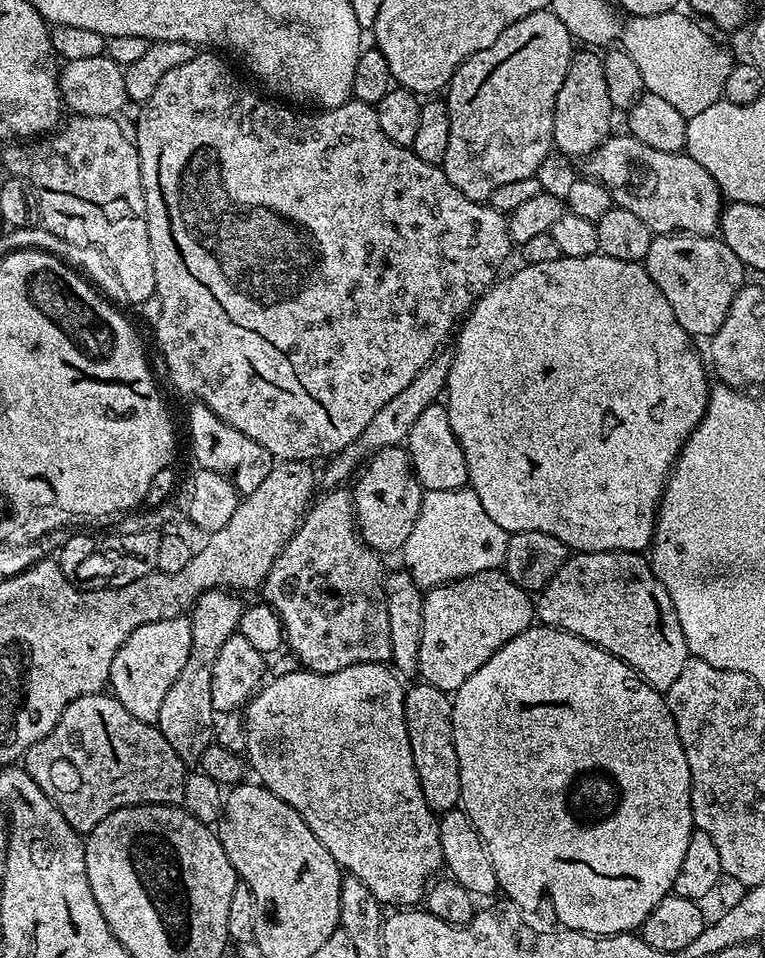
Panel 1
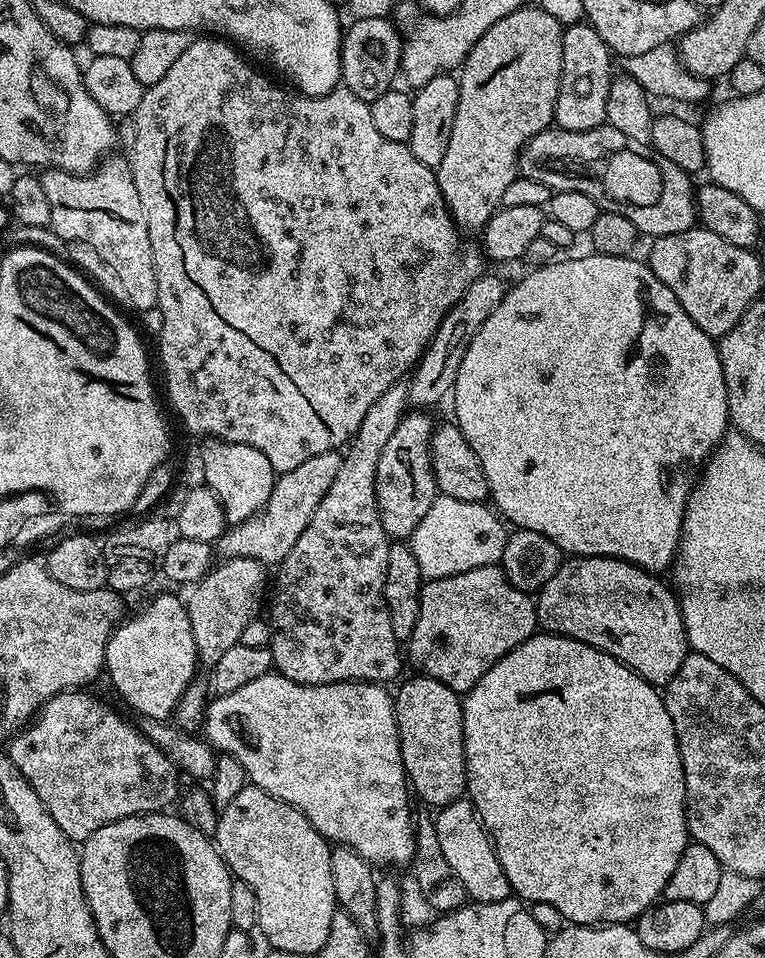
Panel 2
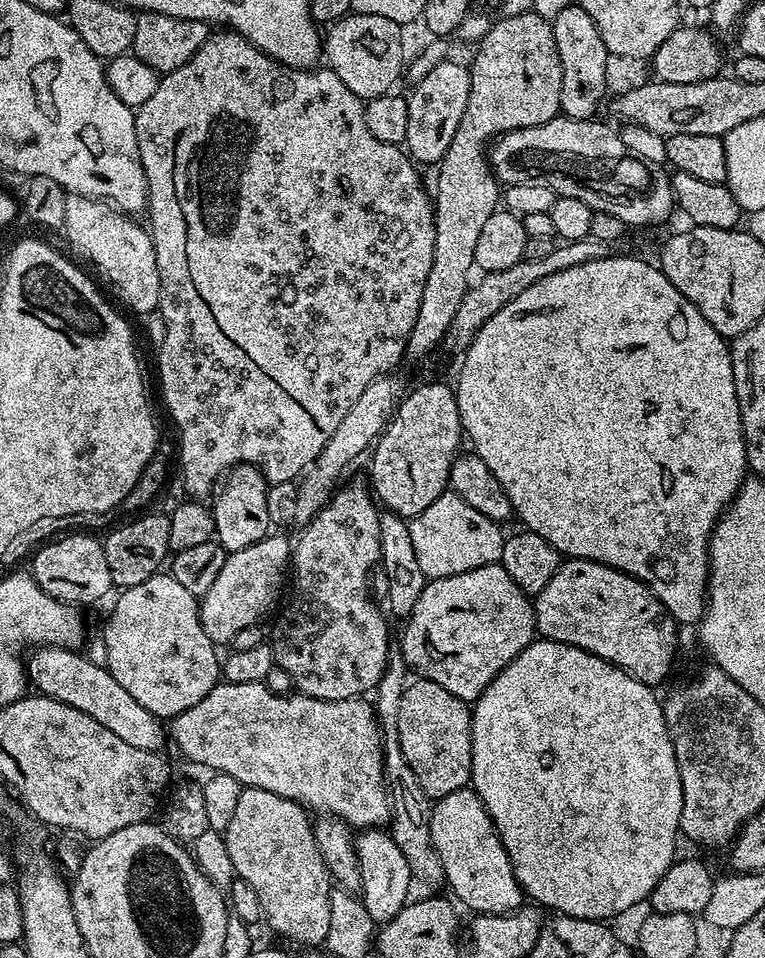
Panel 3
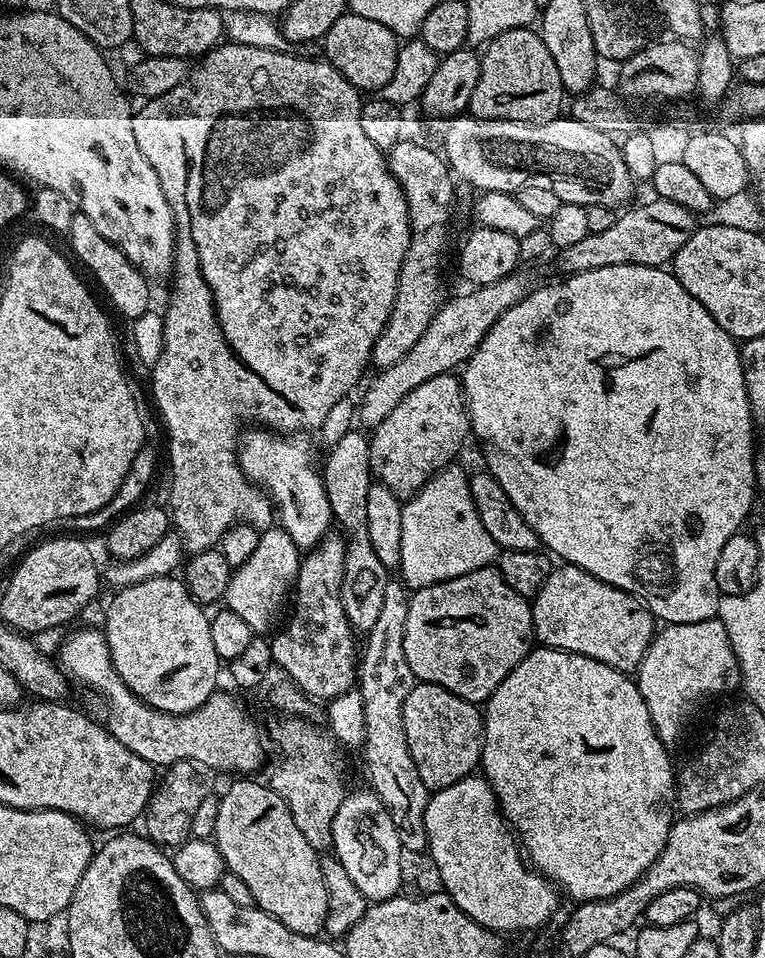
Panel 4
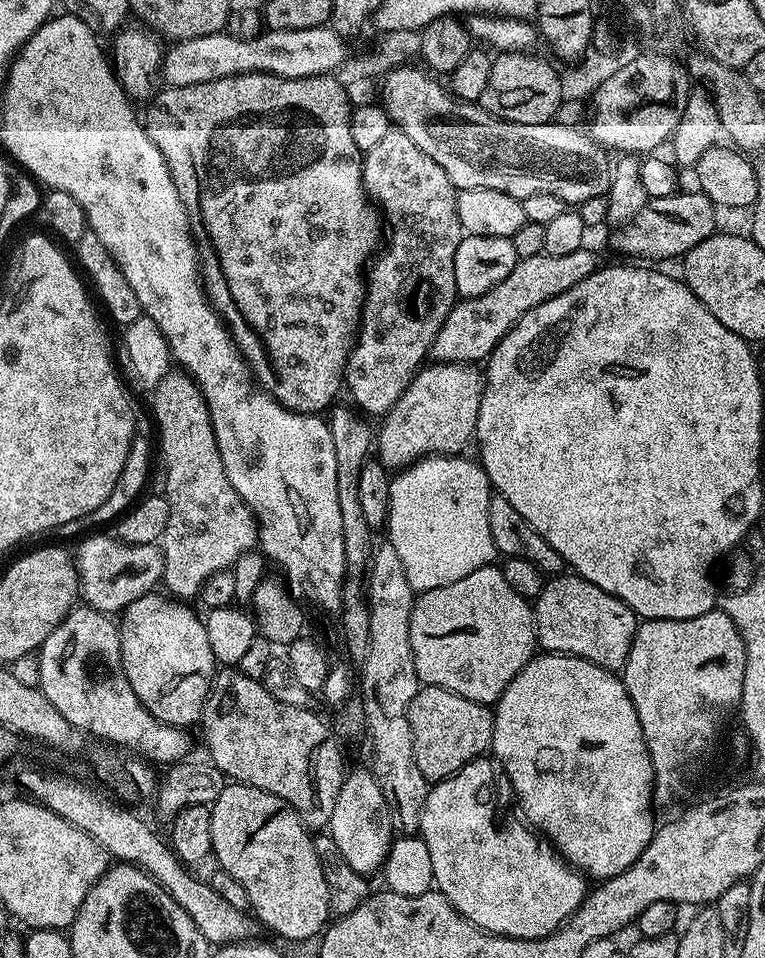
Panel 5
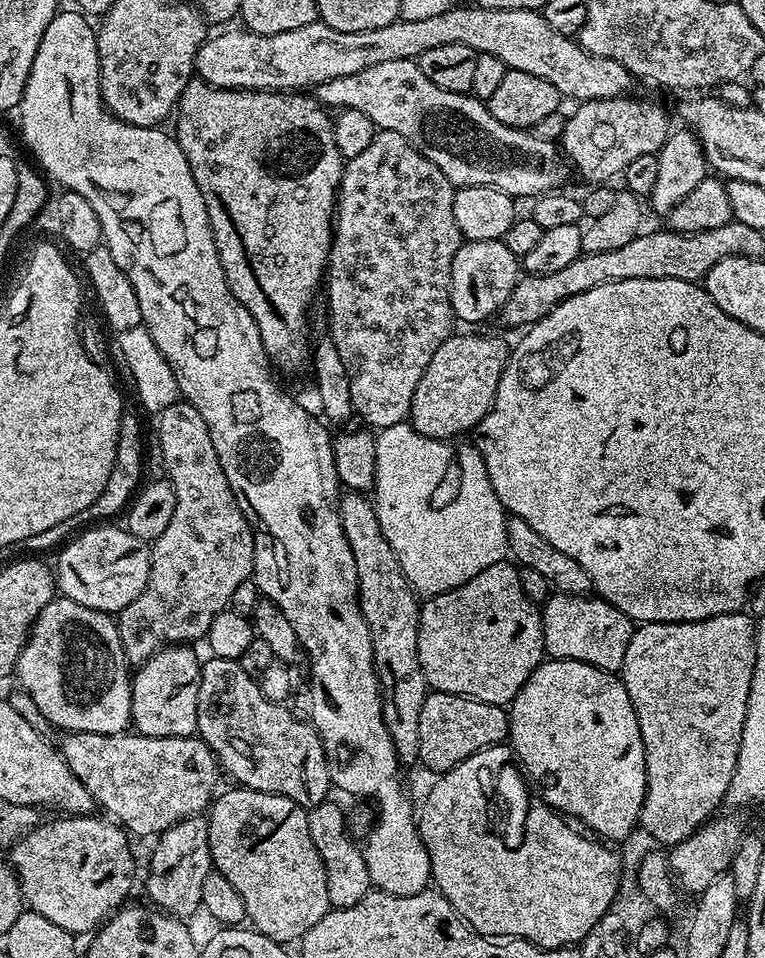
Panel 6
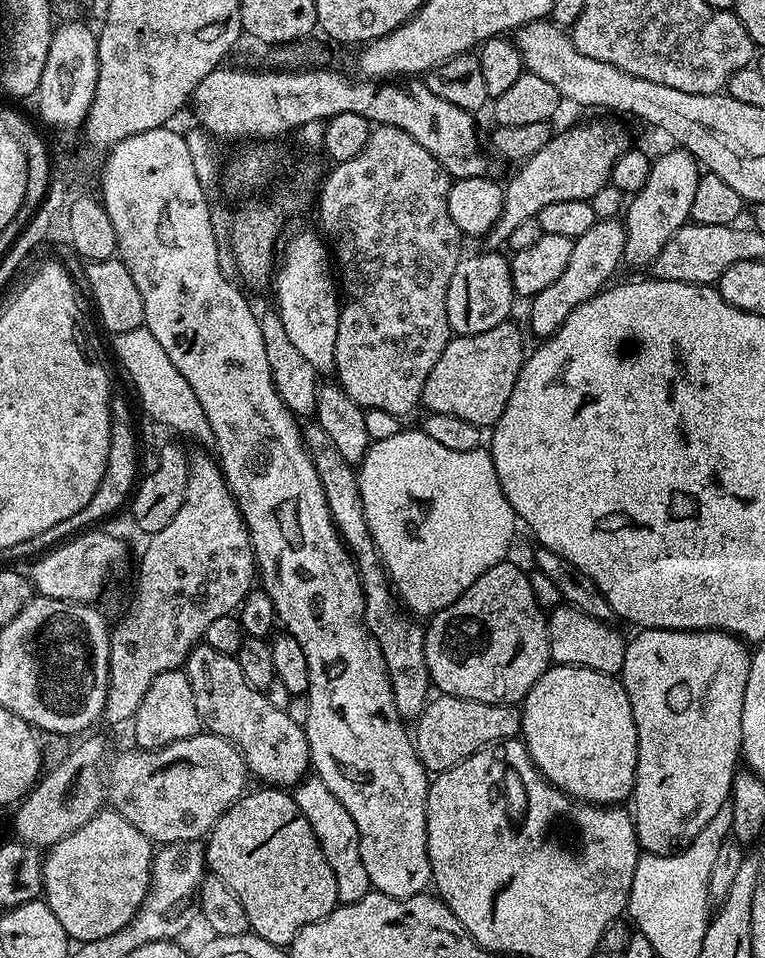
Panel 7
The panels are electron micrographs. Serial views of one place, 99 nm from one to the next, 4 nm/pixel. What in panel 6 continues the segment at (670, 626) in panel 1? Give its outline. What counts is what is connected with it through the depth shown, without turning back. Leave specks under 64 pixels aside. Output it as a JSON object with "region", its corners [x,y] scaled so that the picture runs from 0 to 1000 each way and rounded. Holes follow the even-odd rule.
{"region":[[[778,620],[762,622],[718,621],[708,632],[711,678],[723,689],[754,689],[782,695],[793,701],[809,703],[818,674],[829,659],[827,648],[801,630]]]}

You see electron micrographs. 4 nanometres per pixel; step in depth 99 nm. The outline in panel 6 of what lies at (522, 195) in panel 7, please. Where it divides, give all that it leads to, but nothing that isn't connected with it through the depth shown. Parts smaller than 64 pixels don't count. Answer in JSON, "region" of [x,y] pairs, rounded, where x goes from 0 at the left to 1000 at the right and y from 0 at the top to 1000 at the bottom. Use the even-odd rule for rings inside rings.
{"region":[[[817,98],[791,104],[766,104],[752,110],[748,121],[737,126],[735,158],[774,194],[784,194],[799,184],[809,185],[829,165],[839,161],[856,161],[871,148],[876,140],[873,121],[858,109],[847,104],[825,104]]]}

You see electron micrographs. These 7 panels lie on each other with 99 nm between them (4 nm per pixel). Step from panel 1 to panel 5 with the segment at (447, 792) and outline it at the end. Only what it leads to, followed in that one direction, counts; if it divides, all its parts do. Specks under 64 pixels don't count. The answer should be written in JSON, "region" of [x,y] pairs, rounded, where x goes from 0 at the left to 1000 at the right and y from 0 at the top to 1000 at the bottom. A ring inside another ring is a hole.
{"region":[[[550,717],[549,722],[541,724],[541,733],[536,733],[533,738],[536,770],[541,770],[541,795],[546,795],[546,804],[552,804],[559,815],[569,816],[588,812],[616,793],[629,792],[643,780],[644,746],[644,740],[639,736],[604,729],[604,724],[593,724],[582,718]]]}

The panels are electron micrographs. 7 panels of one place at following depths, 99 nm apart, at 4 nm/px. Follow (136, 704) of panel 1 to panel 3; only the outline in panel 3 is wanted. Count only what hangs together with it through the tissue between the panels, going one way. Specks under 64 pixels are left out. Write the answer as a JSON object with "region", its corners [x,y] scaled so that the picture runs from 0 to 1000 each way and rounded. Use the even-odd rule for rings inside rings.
{"region":[[[205,599],[191,603],[191,608],[180,608],[180,612],[170,612],[156,619],[152,632],[141,643],[141,652],[136,656],[136,681],[141,684],[139,696],[154,713],[159,715],[180,733],[180,737],[191,737],[196,745],[210,749],[235,747],[248,737],[264,733],[269,724],[289,709],[290,689],[282,681],[284,673],[269,664],[260,648],[259,623],[248,620],[234,608],[227,608],[222,599]]]}

